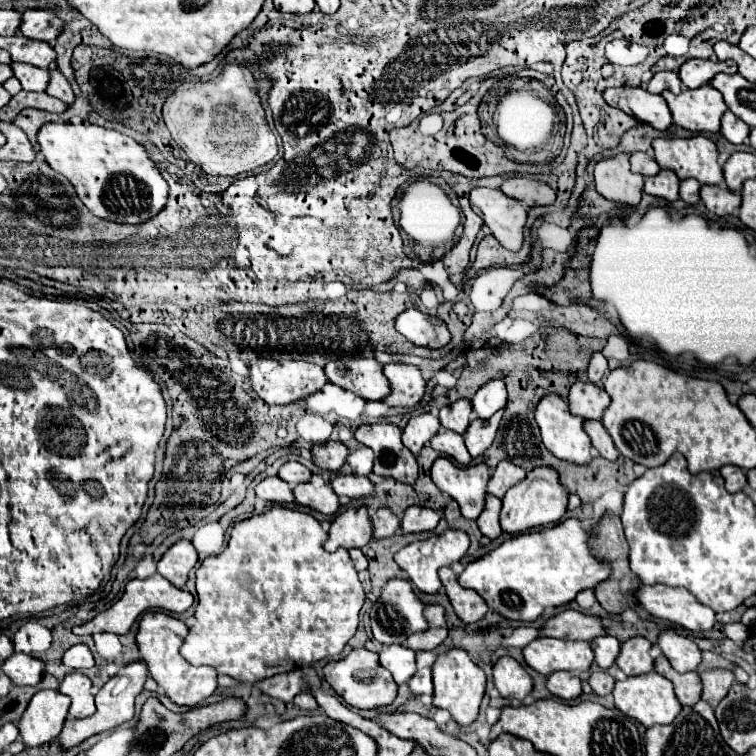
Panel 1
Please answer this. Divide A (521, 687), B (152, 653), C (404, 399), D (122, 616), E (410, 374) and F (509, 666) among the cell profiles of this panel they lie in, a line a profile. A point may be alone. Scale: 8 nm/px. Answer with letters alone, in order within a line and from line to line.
A F
B
C E
D

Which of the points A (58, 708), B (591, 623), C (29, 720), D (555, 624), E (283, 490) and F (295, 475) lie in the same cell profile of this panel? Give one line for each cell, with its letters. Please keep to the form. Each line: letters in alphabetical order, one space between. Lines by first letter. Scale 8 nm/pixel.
A C
B D
E
F

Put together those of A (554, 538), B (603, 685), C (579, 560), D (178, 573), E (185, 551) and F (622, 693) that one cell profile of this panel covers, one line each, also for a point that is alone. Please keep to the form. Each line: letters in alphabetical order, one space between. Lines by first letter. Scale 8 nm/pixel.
A C
B
D E
F

